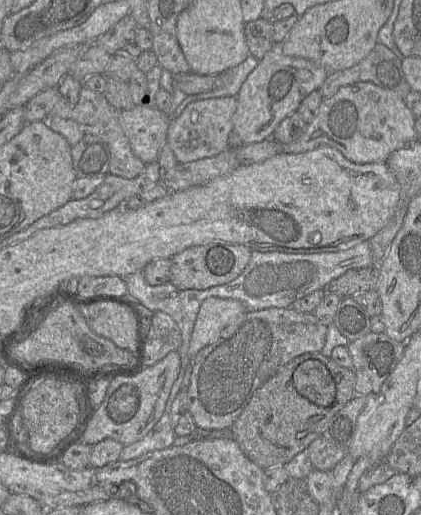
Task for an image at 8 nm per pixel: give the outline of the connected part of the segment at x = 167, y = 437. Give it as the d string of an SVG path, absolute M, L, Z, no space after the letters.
M169 413L163 414L152 430L141 440L124 446L119 461L128 461L138 458L147 452L162 450L173 445L176 434L171 425Z

